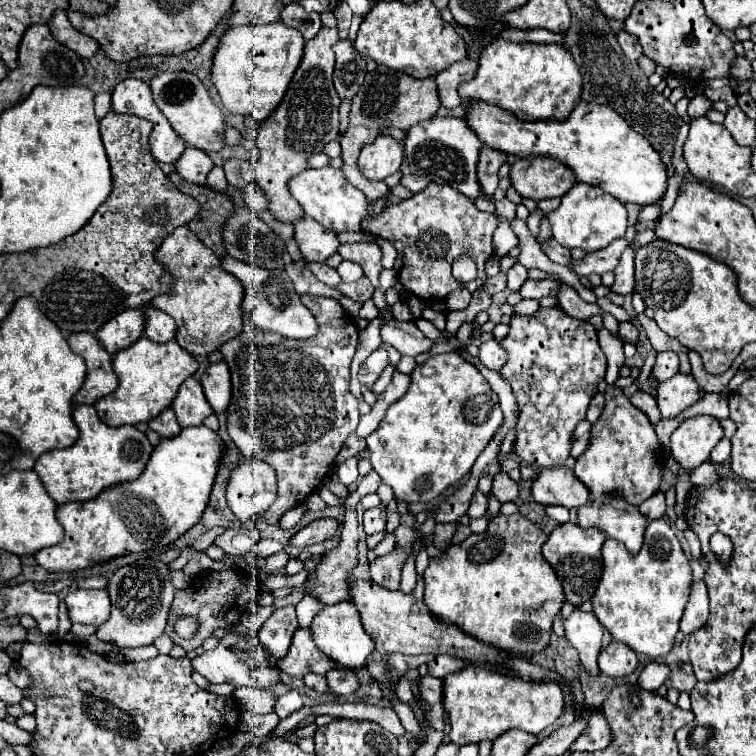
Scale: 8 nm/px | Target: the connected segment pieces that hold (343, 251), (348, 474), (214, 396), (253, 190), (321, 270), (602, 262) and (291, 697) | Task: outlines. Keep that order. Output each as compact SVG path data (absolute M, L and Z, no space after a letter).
M374 241L344 243L344 245L340 245L338 253L342 255L342 259L348 259L348 261L354 261L354 263L362 265L364 275L370 279L374 289L380 287L378 277L380 277L380 271L382 271L382 265L380 265L382 251L380 251L380 247Z
M354 455L354 457L350 457L350 459L346 459L344 463L340 463L340 465L338 465L338 469L336 469L336 477L338 477L338 481L340 481L340 483L344 483L344 485L356 483L356 479L358 479L356 463L358 463L358 461L360 461L360 457L358 457L358 455Z
M224 361L214 363L206 369L206 373L200 379L202 387L204 387L204 395L210 403L210 407L214 409L214 413L224 413L228 409L230 403L230 395L232 395L232 385L230 385L230 371L228 365Z
M250 183L250 185L244 189L244 199L246 199L246 205L248 205L252 211L262 211L262 209L266 209L266 197L264 197L262 189L258 187L258 183Z
M308 263L308 267L316 275L318 281L322 281L322 283L326 283L330 287L338 287L342 283L342 279L336 273L336 269L330 267L330 265L326 265L326 263Z
M620 237L600 251L586 253L584 259L572 259L568 269L574 271L578 277L588 277L592 273L602 275L606 271L614 271L618 265L618 259L626 247L628 247L628 241L624 237Z
M288 691L286 695L280 695L280 697L278 697L274 711L276 711L276 715L278 715L280 719L284 719L284 717L300 711L302 707L304 707L302 695L300 695L298 691Z

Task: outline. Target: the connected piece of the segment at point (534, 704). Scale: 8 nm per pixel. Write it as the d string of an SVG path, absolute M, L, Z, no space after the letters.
M482 663L482 665L466 665L462 671L450 673L444 679L444 711L450 719L450 741L464 745L464 743L480 743L484 739L494 741L498 735L502 735L508 729L522 729L526 733L538 735L540 731L548 729L558 721L558 717L564 713L564 697L558 683L552 681L526 681L510 677L508 673L500 673L494 665Z

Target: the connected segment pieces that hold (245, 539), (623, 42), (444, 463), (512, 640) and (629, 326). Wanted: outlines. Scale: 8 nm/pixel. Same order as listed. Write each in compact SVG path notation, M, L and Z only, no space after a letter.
M238 527L238 529L226 529L220 537L216 537L214 545L218 545L220 549L224 549L230 555L246 555L252 545L256 541L257 529L249 531L246 527Z
M620 31L618 33L618 43L624 51L624 55L630 59L630 61L638 61L642 57L642 47L638 43L638 39L626 31Z
M458 353L434 355L412 371L412 383L406 395L388 407L380 427L366 437L366 459L372 463L372 469L382 477L382 481L392 487L398 501L430 503L472 469L474 461L502 423L504 417L498 397L480 371Z
M520 513L494 517L488 525L488 531L472 533L464 543L448 547L440 561L430 559L430 565L424 571L424 603L436 617L456 623L462 627L462 631L508 653L524 657L546 649L554 617L560 613L564 603L564 591L554 569L542 557L540 549L544 541L546 535Z
M624 321L620 323L620 335L630 341L630 343L636 343L638 341L638 327L632 323L632 321Z

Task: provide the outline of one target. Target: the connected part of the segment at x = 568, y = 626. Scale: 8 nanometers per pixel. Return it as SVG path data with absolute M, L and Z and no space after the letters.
M574 609L572 615L564 621L566 639L580 653L580 661L588 671L598 671L596 657L602 649L604 627L598 623L594 613L584 613Z

